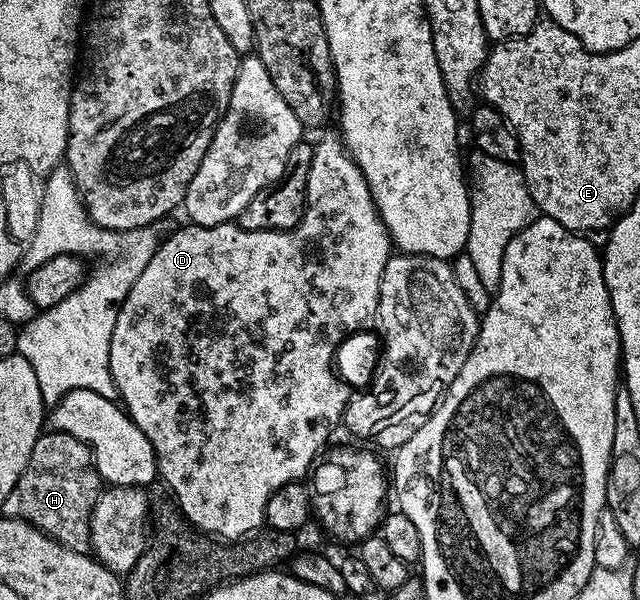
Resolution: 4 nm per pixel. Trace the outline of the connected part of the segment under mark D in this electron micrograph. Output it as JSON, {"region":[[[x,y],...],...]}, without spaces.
{"region":[[[336,135],[325,136],[321,141],[316,141],[313,144],[311,170],[307,170],[305,213],[295,228],[288,228],[285,232],[252,232],[241,227],[240,223],[237,222],[220,224],[219,226],[199,226],[192,222],[186,223],[186,225],[186,228],[181,228],[178,232],[173,232],[170,236],[166,235],[162,239],[155,250],[155,254],[151,258],[151,262],[147,262],[147,267],[143,269],[143,274],[139,274],[139,279],[136,280],[135,286],[131,286],[127,298],[123,298],[121,309],[119,310],[119,318],[115,318],[115,330],[111,330],[111,362],[109,363],[111,366],[111,378],[117,387],[117,395],[120,403],[123,405],[125,411],[129,413],[129,417],[135,422],[135,426],[139,426],[139,430],[147,436],[147,442],[153,447],[153,453],[157,459],[157,474],[160,483],[163,482],[169,487],[170,493],[168,492],[168,495],[171,497],[177,511],[181,513],[188,524],[193,525],[196,531],[210,538],[216,538],[221,542],[236,542],[248,537],[250,534],[256,533],[265,524],[267,498],[271,498],[271,494],[275,494],[275,490],[279,490],[279,486],[287,486],[288,484],[304,481],[310,475],[315,461],[320,457],[326,445],[330,443],[328,440],[329,435],[333,432],[333,427],[336,424],[340,425],[342,423],[345,407],[347,407],[351,399],[351,388],[335,371],[334,360],[336,358],[337,347],[348,336],[362,331],[364,324],[361,323],[364,320],[370,320],[370,322],[376,321],[377,307],[379,306],[379,282],[383,278],[383,266],[387,266],[391,255],[391,241],[389,239],[389,232],[385,228],[381,216],[377,213],[373,195],[367,186],[367,178],[363,178],[359,166],[349,156],[349,151],[345,149],[344,144],[341,143]]]}

